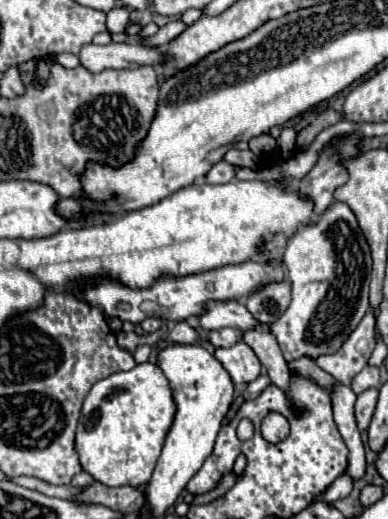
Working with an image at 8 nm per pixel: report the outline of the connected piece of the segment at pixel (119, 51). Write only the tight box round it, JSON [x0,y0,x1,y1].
[80,43,162,73]

